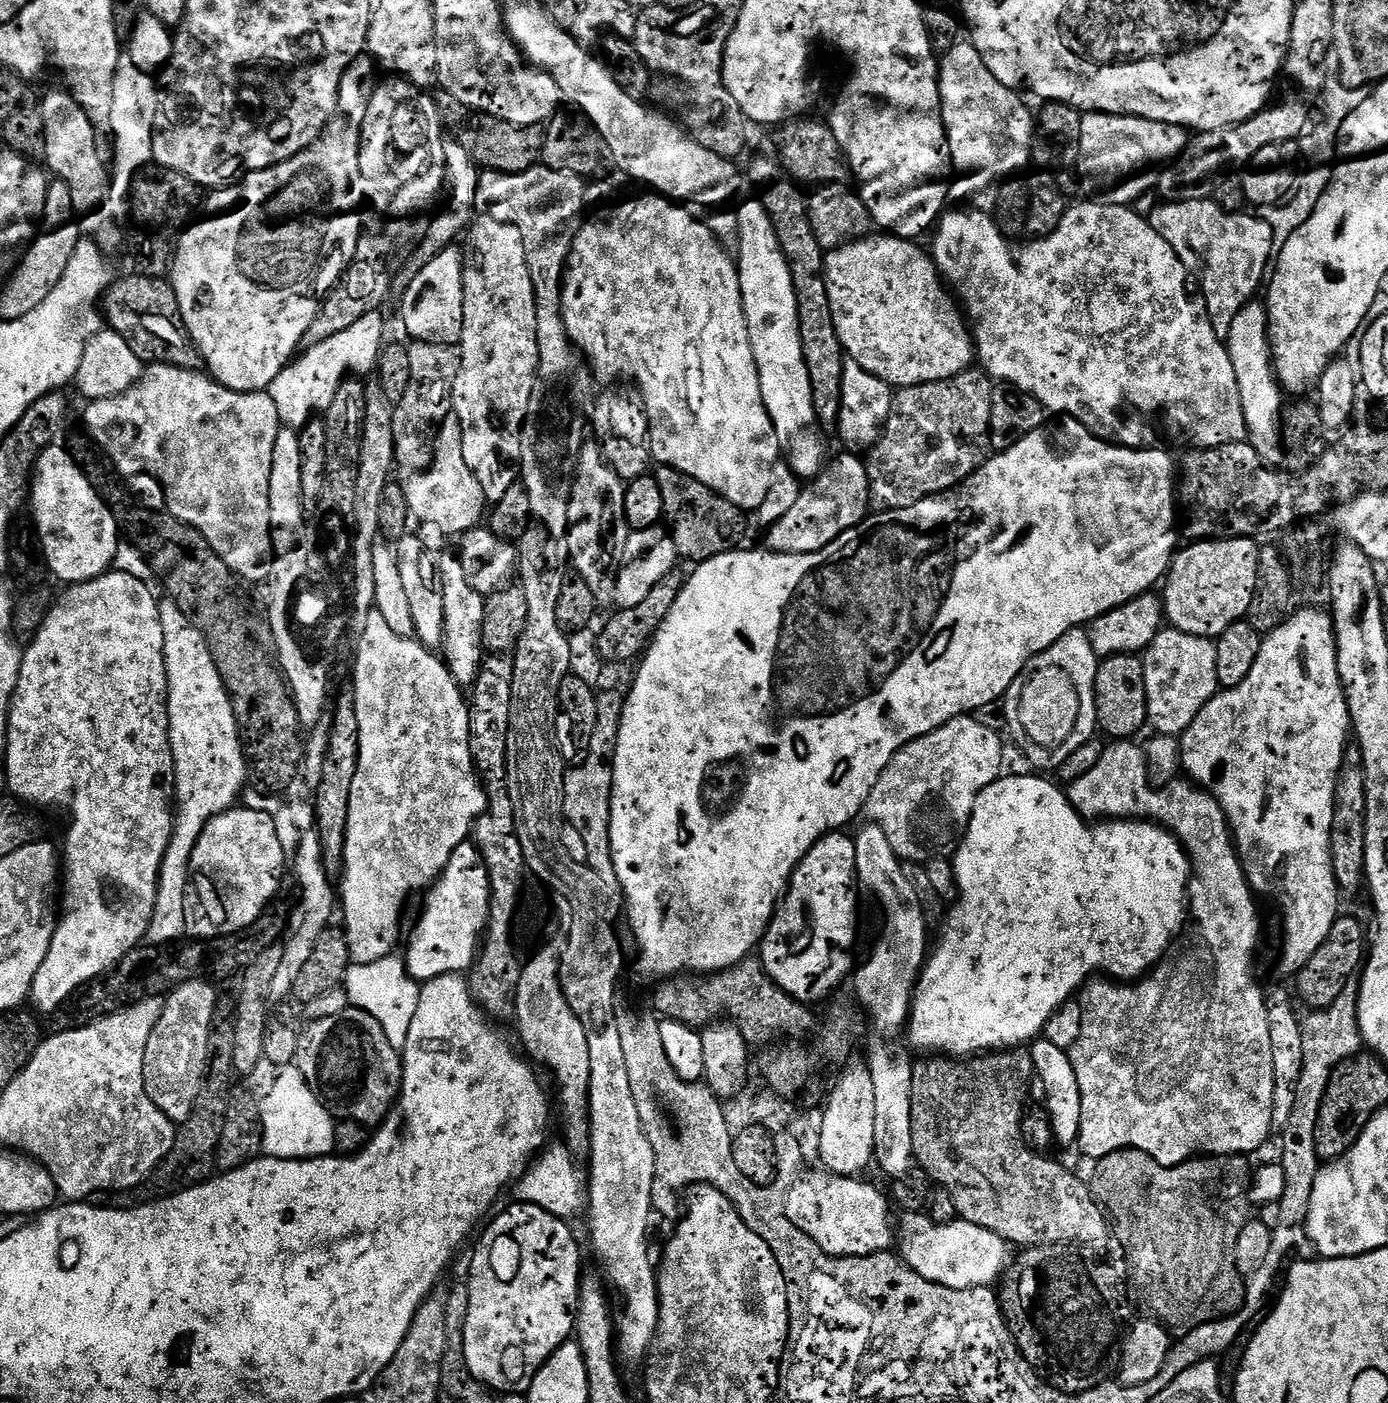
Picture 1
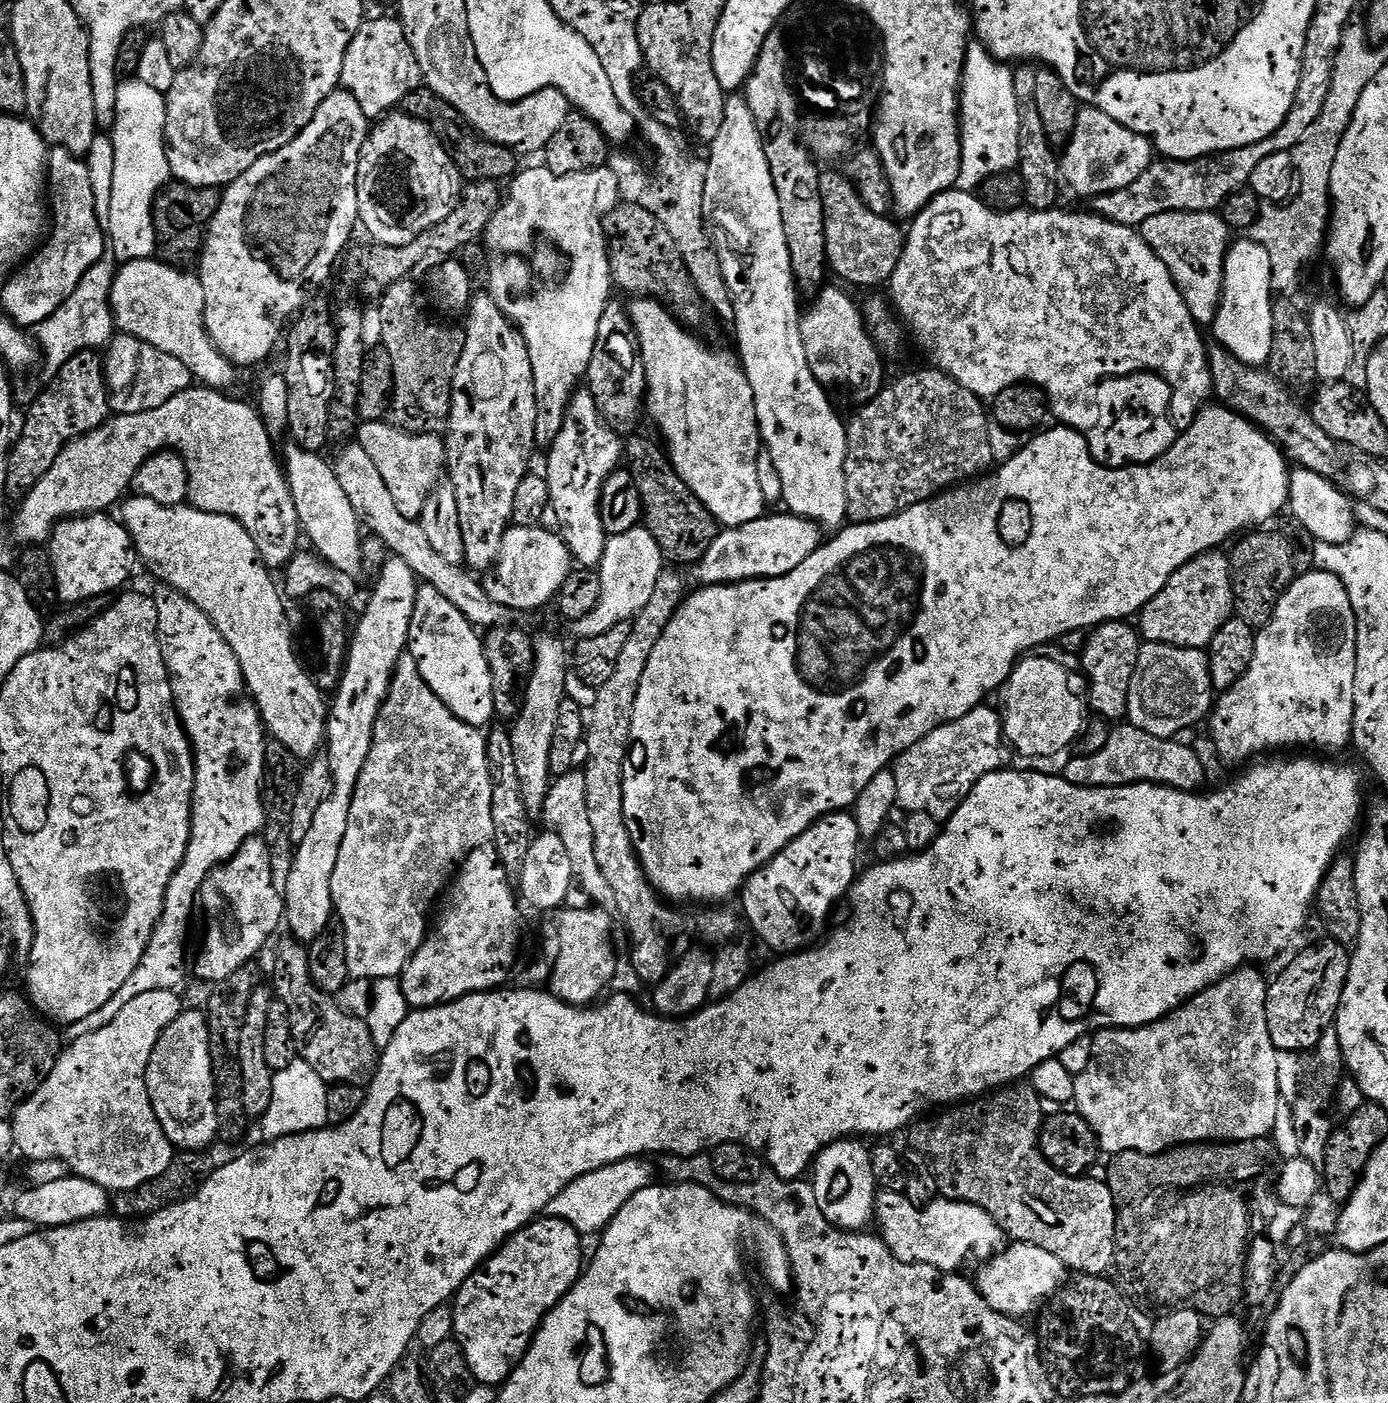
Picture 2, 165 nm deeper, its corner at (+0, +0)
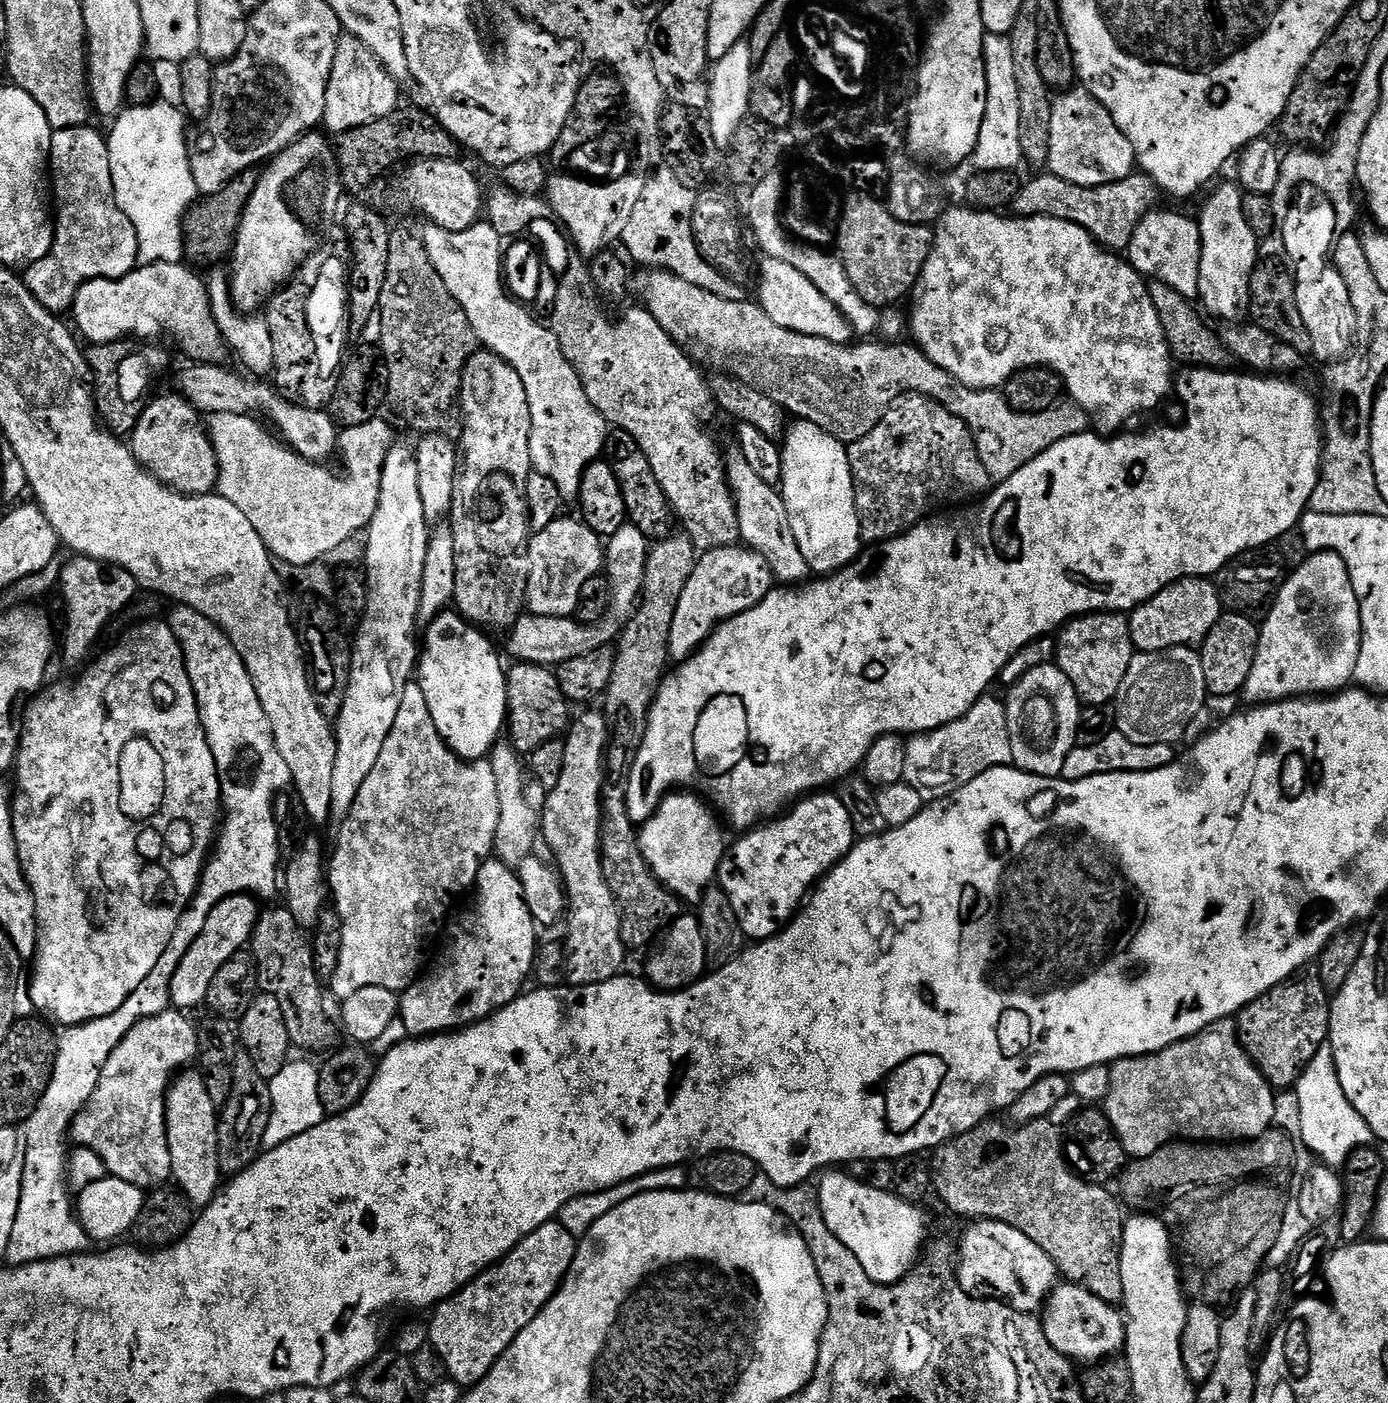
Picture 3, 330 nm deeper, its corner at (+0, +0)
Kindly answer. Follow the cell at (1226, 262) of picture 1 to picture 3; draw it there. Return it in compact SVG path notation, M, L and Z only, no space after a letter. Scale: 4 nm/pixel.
M1149 212L1142 218L1138 230L1134 230L1134 238L1126 249L1128 263L1140 271L1141 276L1178 290L1178 294L1191 301L1195 301L1200 294L1201 258L1199 223L1180 212Z

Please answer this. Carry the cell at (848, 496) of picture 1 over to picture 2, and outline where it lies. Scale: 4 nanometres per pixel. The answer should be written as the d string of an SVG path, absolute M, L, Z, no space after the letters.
M765 514L757 520L746 520L721 530L695 569L701 580L699 583L711 586L741 584L744 580L769 580L790 574L790 570L802 566L802 562L806 562L806 558L810 558L822 543L821 525L804 516L783 515Z

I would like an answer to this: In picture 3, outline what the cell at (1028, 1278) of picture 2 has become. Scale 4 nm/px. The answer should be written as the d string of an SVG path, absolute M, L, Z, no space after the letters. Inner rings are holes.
M1071 1282L1057 1283L1052 1289L1043 1309L1043 1335L1048 1336L1050 1344L1055 1350L1068 1357L1073 1362L1092 1360L1088 1362L1104 1362L1116 1351L1125 1347L1128 1338L1126 1320L1117 1309L1098 1298L1081 1284ZM1120 1315L1120 1316L1119 1316Z

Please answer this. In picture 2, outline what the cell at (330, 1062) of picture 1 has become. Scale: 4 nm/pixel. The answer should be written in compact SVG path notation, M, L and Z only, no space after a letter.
M287 938L280 944L276 952L276 969L272 972L272 980L276 983L275 995L290 1010L290 1022L294 1030L297 1049L302 1050L302 1059L324 1079L329 1086L337 1084L367 1085L380 1062L372 1030L367 1019L345 1011L336 1004L331 995L320 989L312 981L308 969L308 949L301 941Z

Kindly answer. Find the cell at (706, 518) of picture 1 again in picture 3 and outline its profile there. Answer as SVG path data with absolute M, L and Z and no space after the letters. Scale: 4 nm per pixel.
M609 431L603 455L622 486L622 496L626 502L626 510L631 524L638 530L642 530L642 534L652 542L659 542L673 535L674 513L672 505L668 503L662 486L658 486L658 478L654 478L654 470L650 470L650 462L646 458L646 454L642 454L638 442L634 442L628 432Z

